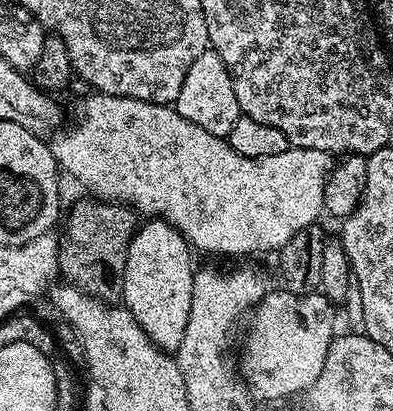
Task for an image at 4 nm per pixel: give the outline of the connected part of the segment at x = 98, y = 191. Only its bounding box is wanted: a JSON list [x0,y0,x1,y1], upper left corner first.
[51,92,334,254]

